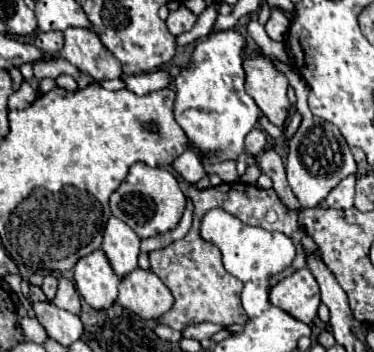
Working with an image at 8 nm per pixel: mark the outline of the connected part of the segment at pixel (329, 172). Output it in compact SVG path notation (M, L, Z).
M276 62L276 66L288 76L290 86L296 90L296 109L302 114L302 124L298 132L292 136L292 148L288 148L288 160L286 160L288 184L302 208L316 208L330 194L332 188L336 188L346 176L356 172L356 162L340 130L336 130L336 126L332 126L330 122L316 118L310 111L307 102L308 86L300 73L282 62Z

